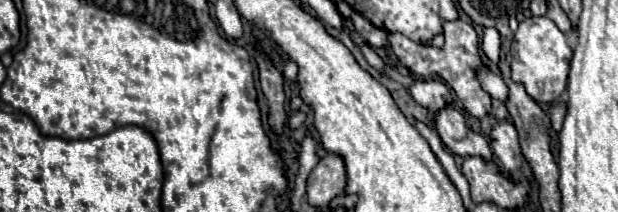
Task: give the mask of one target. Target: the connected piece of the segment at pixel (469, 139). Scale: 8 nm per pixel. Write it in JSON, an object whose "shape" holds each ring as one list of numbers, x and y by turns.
{"shape":[[443,106,441,110,437,110,433,114,433,126,437,130,437,134,441,136,443,144,459,156,483,156,485,160,493,160,491,148,487,144,487,140,469,130,465,126,465,118,459,110,455,110,453,106]]}

